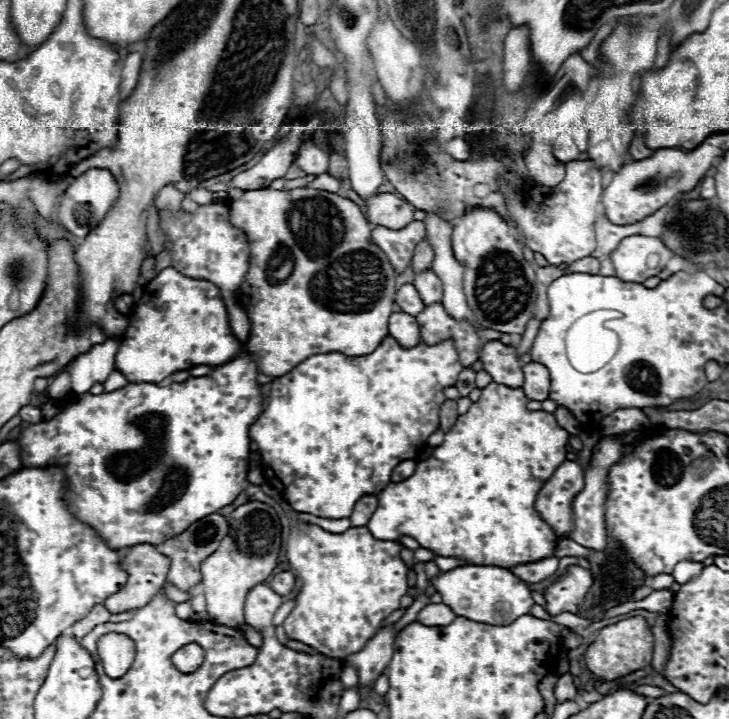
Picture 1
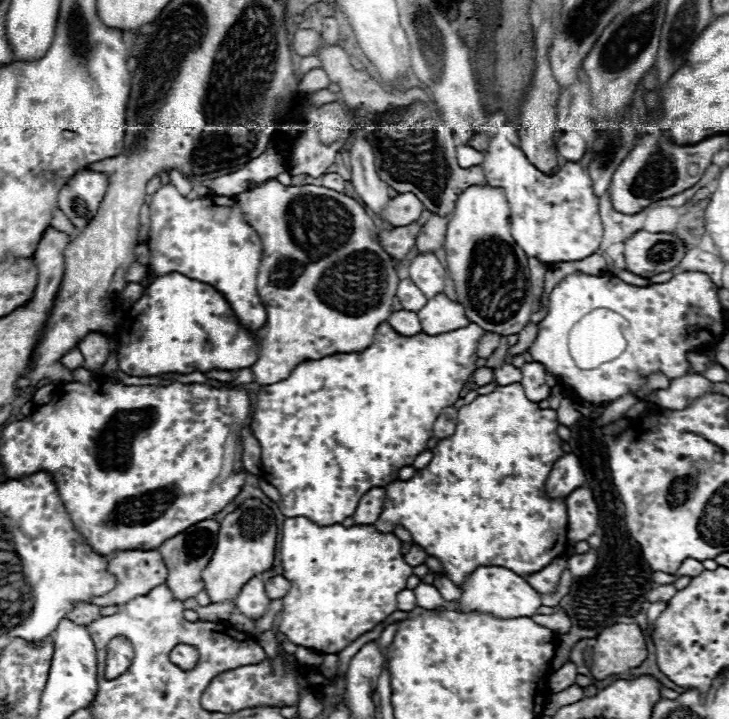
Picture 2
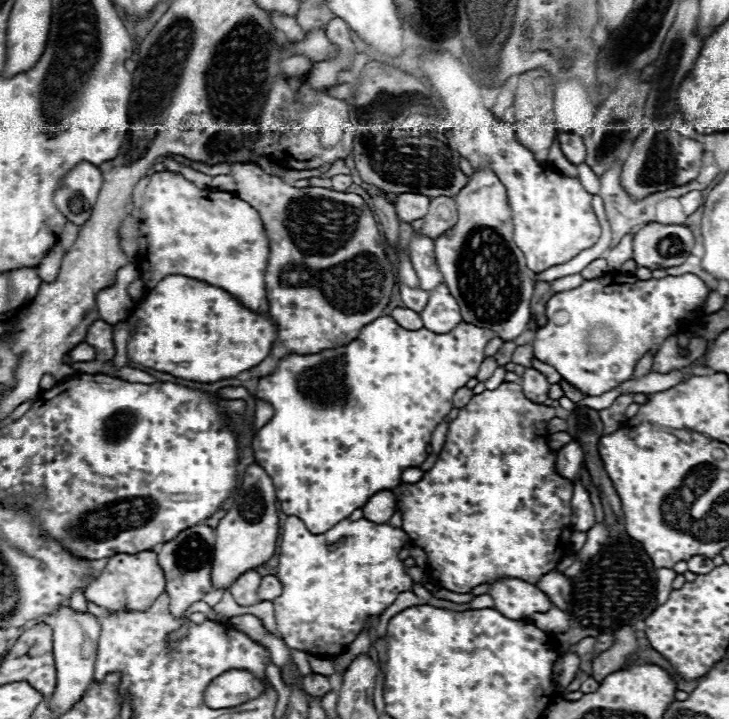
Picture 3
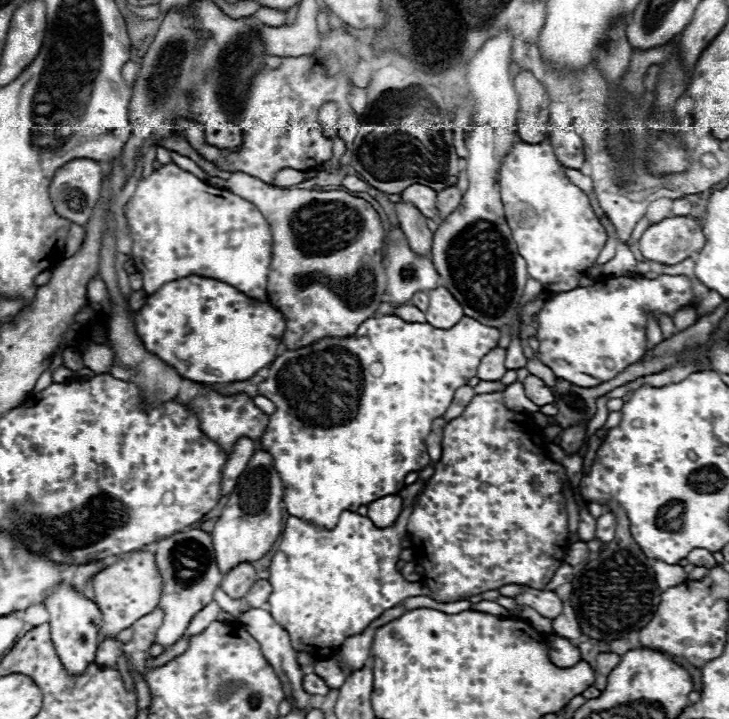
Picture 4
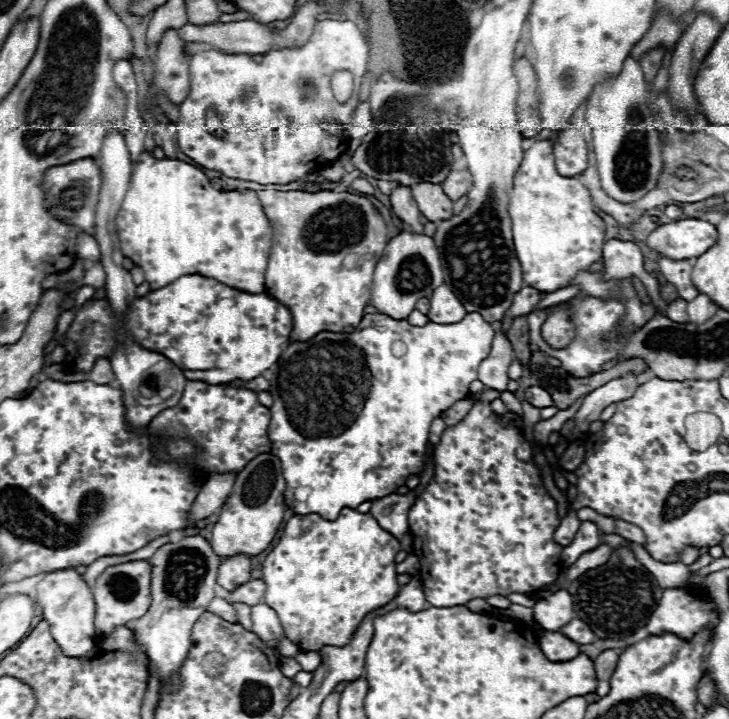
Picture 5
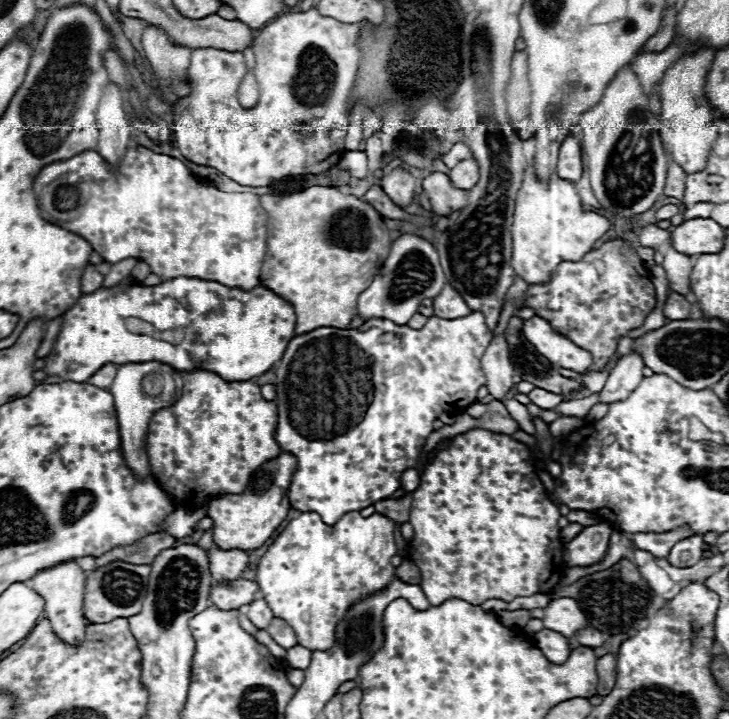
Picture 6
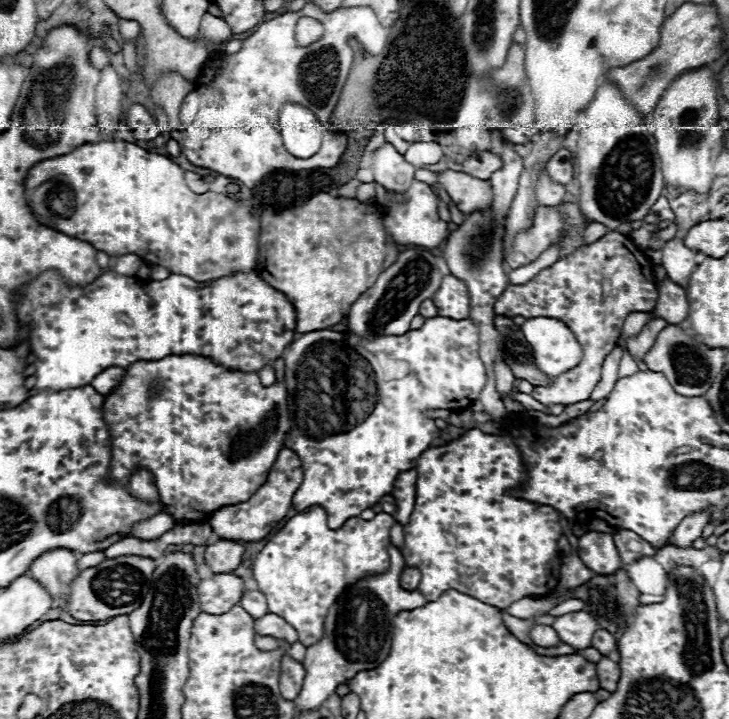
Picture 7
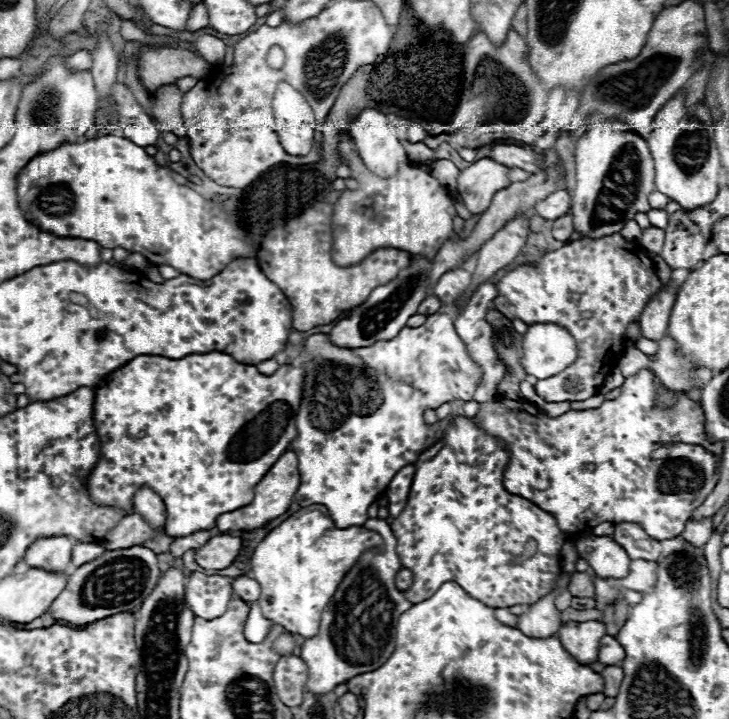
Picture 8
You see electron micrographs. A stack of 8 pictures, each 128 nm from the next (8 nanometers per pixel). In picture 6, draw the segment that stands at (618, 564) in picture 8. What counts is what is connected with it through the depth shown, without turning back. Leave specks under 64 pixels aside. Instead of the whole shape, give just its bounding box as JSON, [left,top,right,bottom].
[564,524,614,566]

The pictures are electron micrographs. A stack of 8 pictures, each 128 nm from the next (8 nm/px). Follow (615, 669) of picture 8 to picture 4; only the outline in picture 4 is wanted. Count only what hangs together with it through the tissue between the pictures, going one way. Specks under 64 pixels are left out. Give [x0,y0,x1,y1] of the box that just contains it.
[594,652,620,690]

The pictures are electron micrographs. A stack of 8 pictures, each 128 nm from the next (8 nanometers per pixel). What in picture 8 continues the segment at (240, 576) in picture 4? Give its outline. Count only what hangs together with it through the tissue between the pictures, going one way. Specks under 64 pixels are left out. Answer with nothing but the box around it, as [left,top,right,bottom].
[196,534,242,570]

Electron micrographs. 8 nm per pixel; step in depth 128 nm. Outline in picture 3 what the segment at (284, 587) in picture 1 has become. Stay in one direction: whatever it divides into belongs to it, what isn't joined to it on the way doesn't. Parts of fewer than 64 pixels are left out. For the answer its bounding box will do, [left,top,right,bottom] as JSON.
[258,576,282,600]

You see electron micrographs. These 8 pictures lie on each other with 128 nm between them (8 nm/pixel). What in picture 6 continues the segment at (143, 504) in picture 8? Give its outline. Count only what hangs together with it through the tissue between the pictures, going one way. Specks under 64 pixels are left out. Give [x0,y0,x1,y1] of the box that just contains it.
[108,362,182,478]

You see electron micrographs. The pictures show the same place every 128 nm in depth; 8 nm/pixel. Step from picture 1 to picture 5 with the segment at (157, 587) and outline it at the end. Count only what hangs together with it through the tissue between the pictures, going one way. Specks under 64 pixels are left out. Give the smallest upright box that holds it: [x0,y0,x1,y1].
[92,560,152,636]

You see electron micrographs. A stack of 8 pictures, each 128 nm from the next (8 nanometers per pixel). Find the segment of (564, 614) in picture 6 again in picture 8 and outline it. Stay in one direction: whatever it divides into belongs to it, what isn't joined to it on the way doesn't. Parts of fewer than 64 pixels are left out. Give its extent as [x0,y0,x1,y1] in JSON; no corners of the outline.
[556,620,606,664]

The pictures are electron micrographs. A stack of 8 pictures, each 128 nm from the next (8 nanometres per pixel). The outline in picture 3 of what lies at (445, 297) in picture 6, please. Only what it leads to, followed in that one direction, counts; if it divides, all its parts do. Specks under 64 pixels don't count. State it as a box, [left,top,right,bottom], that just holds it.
[420,284,462,332]

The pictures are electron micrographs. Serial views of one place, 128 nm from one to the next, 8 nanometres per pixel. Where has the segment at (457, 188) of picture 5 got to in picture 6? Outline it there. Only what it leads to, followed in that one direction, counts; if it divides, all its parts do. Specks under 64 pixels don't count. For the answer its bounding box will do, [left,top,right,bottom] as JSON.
[448,158,480,190]

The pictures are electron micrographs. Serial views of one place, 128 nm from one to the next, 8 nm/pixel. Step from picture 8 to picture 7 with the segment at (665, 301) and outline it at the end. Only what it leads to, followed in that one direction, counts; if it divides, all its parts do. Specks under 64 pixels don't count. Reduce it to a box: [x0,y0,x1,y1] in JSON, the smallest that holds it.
[626,318,668,360]

